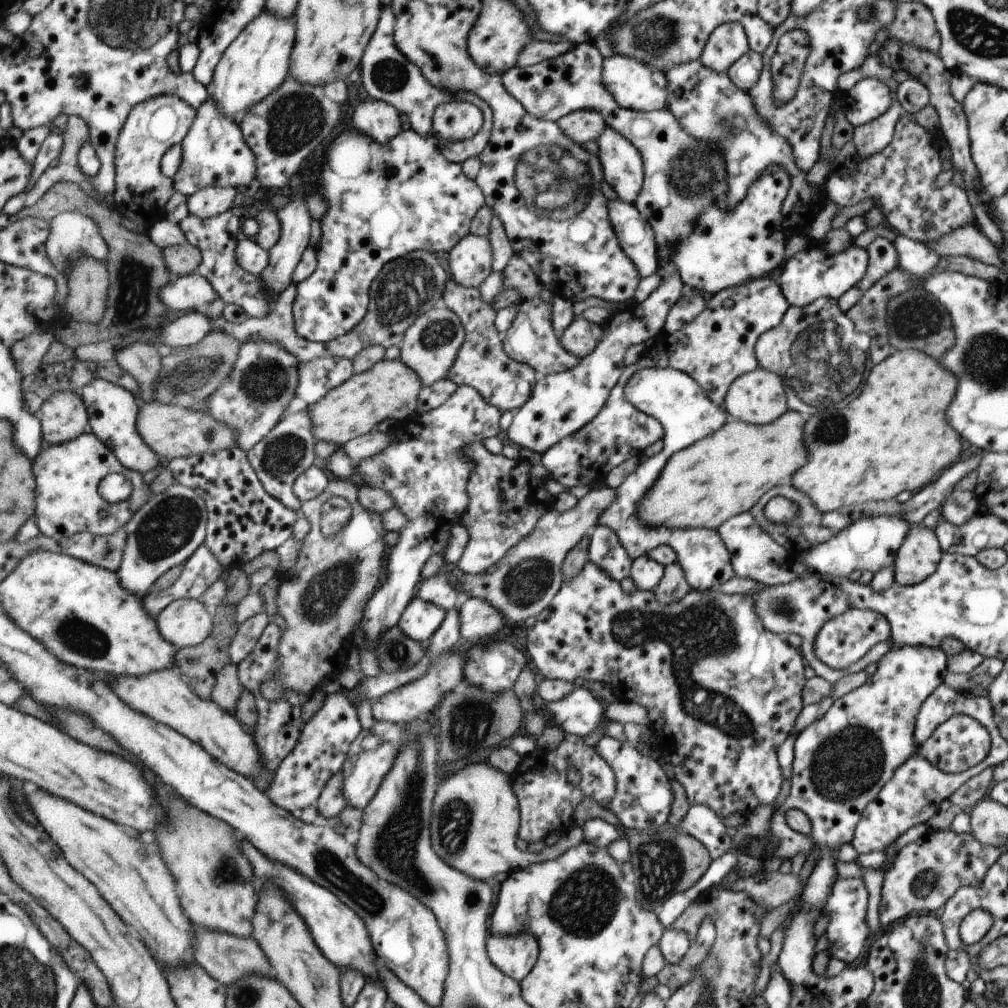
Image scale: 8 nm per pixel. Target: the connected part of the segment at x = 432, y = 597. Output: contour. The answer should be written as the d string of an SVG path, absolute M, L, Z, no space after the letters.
M436 572L421 582L417 597L424 602L435 604L447 612L454 609L457 594L455 588L447 582L445 572Z

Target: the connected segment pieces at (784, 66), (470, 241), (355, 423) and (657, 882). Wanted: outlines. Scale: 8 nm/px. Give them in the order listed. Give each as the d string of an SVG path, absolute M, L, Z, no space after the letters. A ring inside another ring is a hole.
M803 28L787 33L778 41L776 52L771 58L771 79L774 85L772 93L776 105L785 103L794 96L801 81L800 75L809 57L810 38Z
M467 234L447 256L451 281L464 288L478 289L492 272L491 264L492 253L488 239L471 234Z
M382 359L369 370L360 374L355 373L350 380L347 380L342 386L331 390L316 404L307 406L312 419L312 434L317 441L326 441L343 447L349 440L371 431L384 419L401 421L413 416L417 412L418 394L422 388L423 385L419 383L418 376L409 367L404 366L399 360L389 361Z
M669 824L662 829L646 833L631 831L626 833L628 842L628 862L635 875L634 888L638 906L658 915L664 901L673 894L684 892L694 886L706 873L713 861L711 854L702 843L686 833L678 832Z

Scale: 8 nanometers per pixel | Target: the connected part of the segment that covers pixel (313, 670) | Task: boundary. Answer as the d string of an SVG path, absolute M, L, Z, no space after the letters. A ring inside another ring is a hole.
M349 479L330 480L330 486L318 498L302 504L302 514L311 522L311 533L302 542L297 563L285 574L276 594L278 613L286 622L286 630L279 644L278 656L279 676L262 685L262 694L271 701L279 701L285 697L285 690L311 692L319 688L325 680L339 679L339 674L345 668L351 648L353 648L353 630L360 625L363 604L369 601L369 596L379 580L381 572L381 556L383 556L383 528L379 515L365 511L359 507L357 500L358 482ZM334 497L344 497L350 504L353 514L349 523L335 535L325 536L321 532L321 506Z

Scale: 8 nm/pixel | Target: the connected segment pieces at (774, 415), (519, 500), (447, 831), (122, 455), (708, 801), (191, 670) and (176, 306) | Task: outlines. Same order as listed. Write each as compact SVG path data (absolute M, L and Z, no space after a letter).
M759 367L750 373L744 373L731 384L721 408L734 420L751 425L767 425L782 417L783 412L787 410L783 385L784 381L781 376Z
M479 441L466 443L460 448L460 452L474 463L474 467L470 470L466 483L469 503L461 522L461 525L467 529L469 540L465 544L463 554L459 556L459 561L456 564L459 567L459 571L465 575L481 574L493 567L493 564L496 564L510 549L518 545L534 529L538 519L545 512L548 512L550 508L545 500L541 502L541 498L537 498L537 496L548 498L551 495L544 488L545 479L530 478L527 475L527 470L530 466L521 458L510 460L502 455L491 455Z
M487 763L467 766L458 774L445 776L433 799L430 836L435 855L450 868L467 874L472 880L489 885L495 874L526 868L537 862L555 860L569 848L575 848L583 840L581 827L564 833L551 846L545 846L538 853L521 852L515 848L518 805L513 792L510 775L493 769Z
M104 379L93 380L80 393L90 415L89 431L105 443L126 468L147 474L159 464L159 456L145 443L138 432L141 399L135 397L129 390Z
M587 562L583 569L575 577L567 577L562 580L562 587L558 590L557 596L542 611L537 614L535 624L528 629L525 642L525 650L531 658L532 665L537 668L537 672L543 679L554 679L566 681L571 684L584 684L587 681L603 682L614 688L616 693L631 703L645 708L649 717L652 734L657 738L659 752L669 754L671 761L670 772L673 779L684 787L686 798L690 805L703 804L711 808L719 819L735 812L751 812L755 806L761 804L771 804L779 794L782 776L781 768L778 764L778 749L787 739L794 723L797 722L802 711L801 688L803 682L803 662L797 649L789 646L786 640L772 634L763 628L761 622L754 612L754 603L747 595L733 594L727 596L719 592L716 588L706 592L690 590L680 600L667 605L659 605L651 591L635 590L625 593L620 588L617 580L611 579L601 568Z
M221 605L213 609L213 630L207 636L207 641L197 646L186 646L176 651L173 656L173 666L190 684L194 692L204 700L211 699L216 677L232 663L230 645L237 635L239 624L236 622L235 605Z
M197 271L181 277L172 277L170 284L160 289L160 302L167 308L172 310L196 311L201 306L211 304L213 300L218 298L214 287L209 283L207 278L200 276Z

